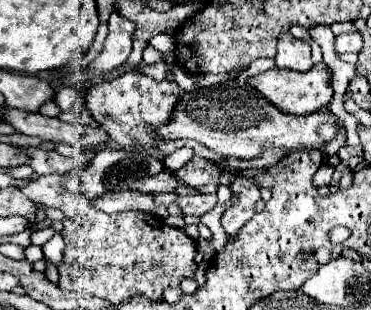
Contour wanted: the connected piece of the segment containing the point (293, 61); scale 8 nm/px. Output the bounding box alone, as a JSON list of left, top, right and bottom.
[276,32,312,72]

